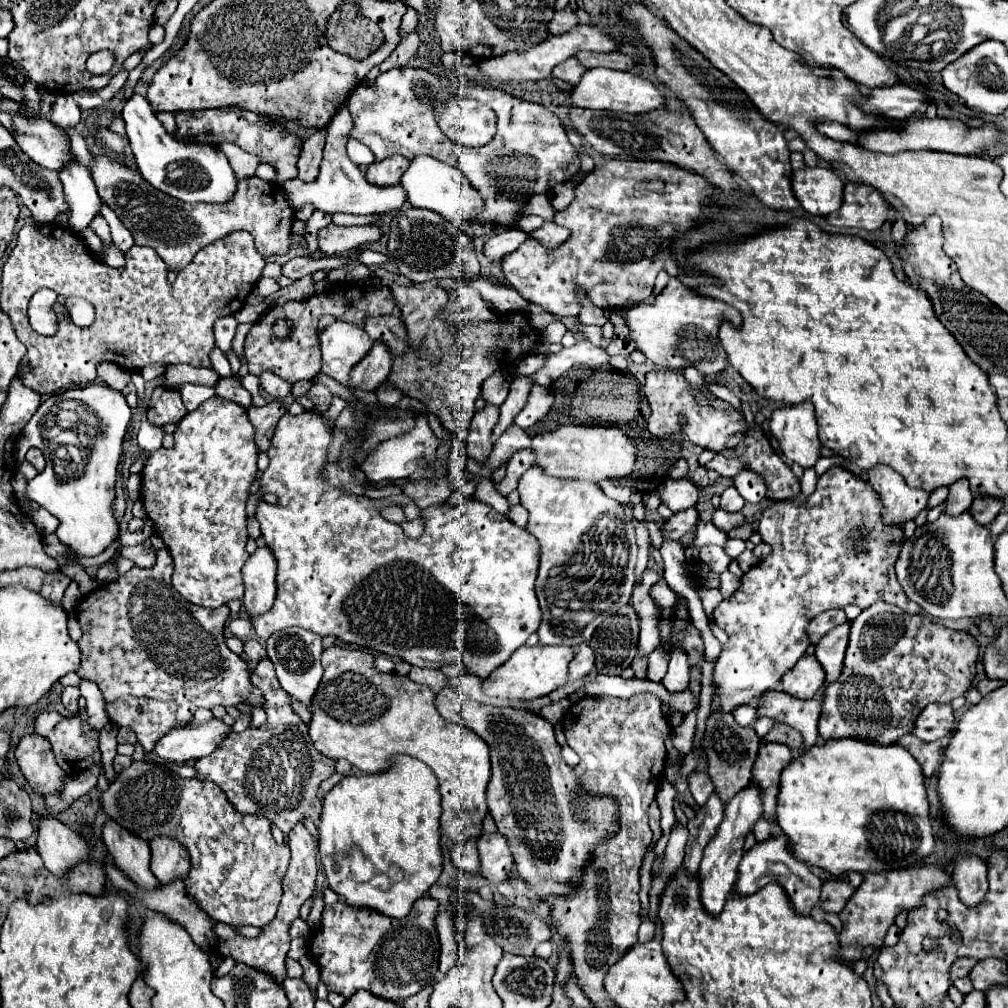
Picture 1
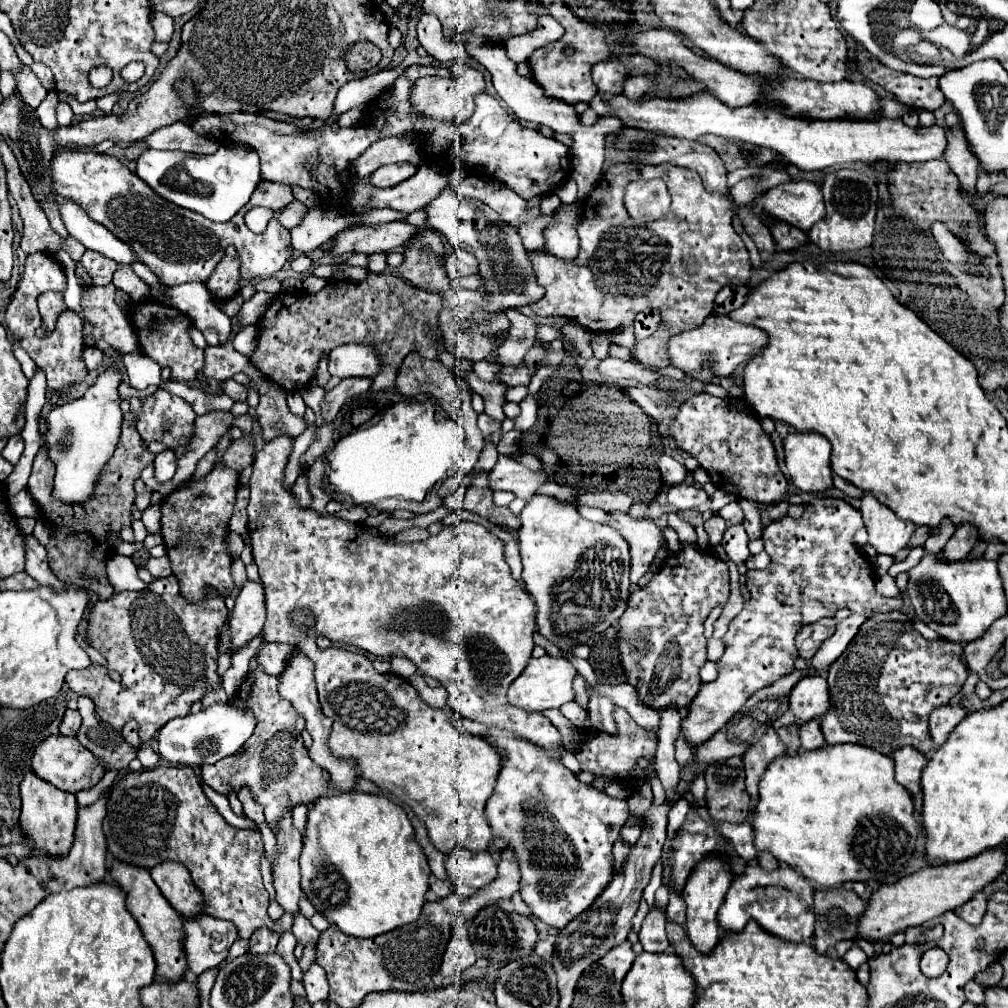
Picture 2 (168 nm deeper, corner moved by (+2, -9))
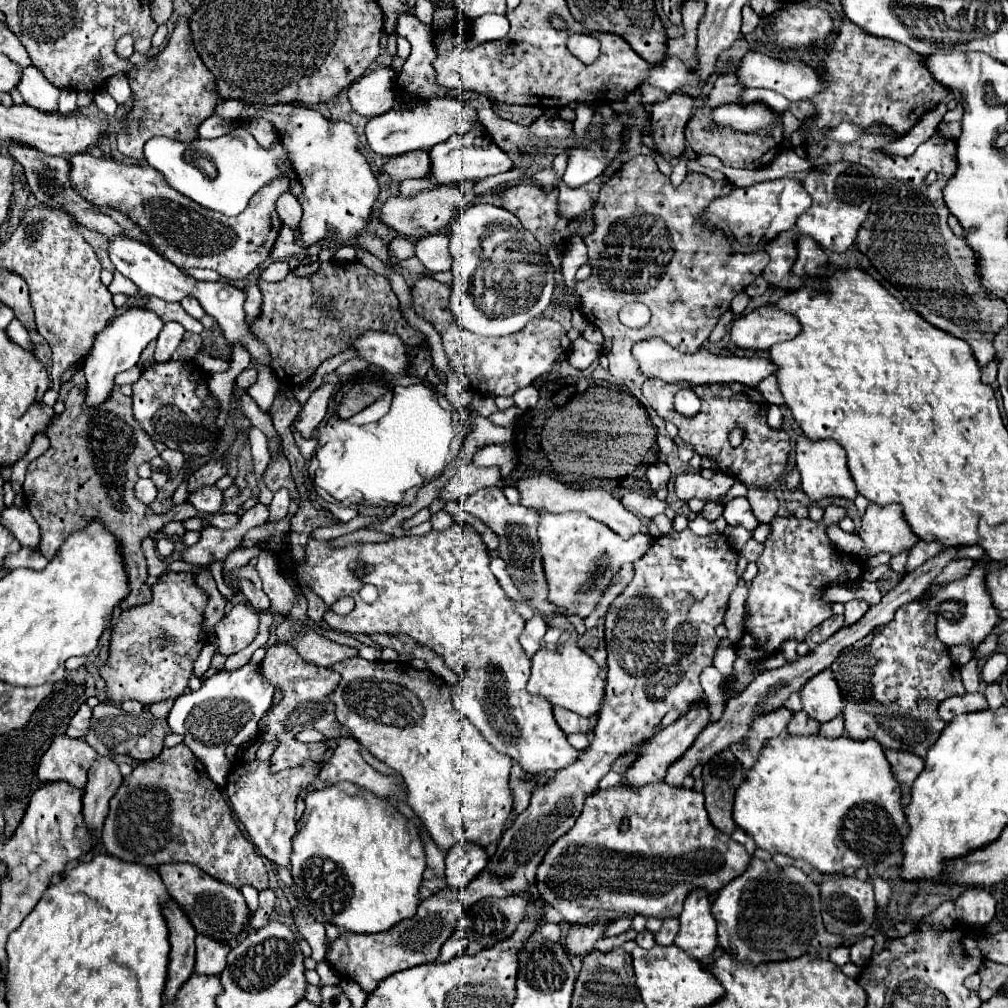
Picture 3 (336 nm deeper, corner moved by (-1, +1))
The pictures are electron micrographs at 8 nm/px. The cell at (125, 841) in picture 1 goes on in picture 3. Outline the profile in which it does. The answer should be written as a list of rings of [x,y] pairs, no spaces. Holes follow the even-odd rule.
[[[174,900],[168,902],[164,914],[166,914],[168,930],[170,930],[170,944],[172,944],[164,998],[166,998],[166,1002],[174,1002],[178,990],[182,988],[186,978],[190,978],[194,972],[196,930],[192,926],[192,922],[186,918],[186,914],[182,914],[182,910],[176,906]]]

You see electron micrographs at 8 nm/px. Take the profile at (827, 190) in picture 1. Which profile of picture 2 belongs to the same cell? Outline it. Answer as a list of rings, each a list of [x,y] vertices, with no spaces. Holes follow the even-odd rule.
[[[791,180],[787,184],[775,186],[763,194],[763,200],[755,202],[757,214],[767,222],[767,212],[801,230],[809,230],[813,224],[823,220],[825,202],[823,192],[817,182]]]

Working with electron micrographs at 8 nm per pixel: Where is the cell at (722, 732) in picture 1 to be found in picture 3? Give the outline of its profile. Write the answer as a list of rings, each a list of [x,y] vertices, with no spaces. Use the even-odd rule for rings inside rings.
[[[730,750],[718,752],[702,770],[704,780],[704,798],[710,822],[718,826],[720,832],[732,834],[736,830],[732,820],[732,802],[736,788],[744,780],[742,766]]]

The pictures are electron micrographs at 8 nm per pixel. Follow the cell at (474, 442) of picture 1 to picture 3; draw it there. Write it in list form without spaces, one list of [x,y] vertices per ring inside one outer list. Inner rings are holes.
[[[478,490],[478,492],[474,492],[472,496],[466,498],[464,510],[468,514],[472,514],[474,518],[482,520],[500,538],[500,546],[498,546],[500,558],[506,562],[506,570],[512,576],[514,586],[528,600],[532,600],[532,602],[528,602],[528,606],[540,616],[562,614],[562,610],[556,608],[548,600],[548,584],[546,584],[546,578],[544,578],[542,552],[540,552],[540,544],[538,544],[538,534],[536,534],[540,514],[536,510],[530,510],[530,508],[524,508],[524,506],[510,506],[508,500],[502,494],[498,494],[498,490]]]

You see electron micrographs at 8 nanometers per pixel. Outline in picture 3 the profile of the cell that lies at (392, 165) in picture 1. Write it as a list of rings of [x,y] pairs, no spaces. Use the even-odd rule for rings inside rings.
[[[416,150],[410,154],[394,156],[388,160],[384,170],[398,182],[406,178],[428,178],[430,176],[430,152]]]

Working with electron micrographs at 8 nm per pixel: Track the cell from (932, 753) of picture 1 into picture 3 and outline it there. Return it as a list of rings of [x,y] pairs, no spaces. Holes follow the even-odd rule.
[[[884,750],[892,774],[898,778],[900,790],[902,790],[902,806],[906,806],[910,800],[910,786],[914,782],[914,778],[922,772],[924,760],[918,758],[916,754],[902,754],[902,752],[894,752],[894,750]]]

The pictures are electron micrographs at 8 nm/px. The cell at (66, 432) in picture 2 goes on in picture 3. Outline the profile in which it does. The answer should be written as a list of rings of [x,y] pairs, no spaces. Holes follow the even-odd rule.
[[[128,306],[106,328],[102,328],[98,332],[98,336],[92,342],[90,356],[84,360],[84,372],[86,372],[86,380],[88,380],[86,404],[96,406],[96,404],[102,404],[108,398],[110,390],[114,388],[114,376],[118,372],[124,372],[124,370],[138,364],[140,354],[144,352],[144,348],[154,338],[158,338],[162,326],[164,326],[164,322],[154,312],[146,310],[144,306]]]

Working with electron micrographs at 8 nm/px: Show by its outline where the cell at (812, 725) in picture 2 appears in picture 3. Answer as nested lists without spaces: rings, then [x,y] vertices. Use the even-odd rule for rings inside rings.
[[[838,716],[838,718],[822,724],[818,736],[822,736],[822,738],[840,738],[840,736],[844,736],[844,718]]]

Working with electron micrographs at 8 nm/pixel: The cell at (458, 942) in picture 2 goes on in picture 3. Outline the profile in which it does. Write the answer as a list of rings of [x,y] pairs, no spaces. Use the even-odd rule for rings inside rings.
[[[460,930],[454,932],[454,934],[446,940],[446,944],[442,946],[438,960],[440,960],[440,962],[450,962],[452,958],[456,958],[460,952],[466,950],[466,944],[468,944],[468,940],[464,938],[464,932],[460,932]]]

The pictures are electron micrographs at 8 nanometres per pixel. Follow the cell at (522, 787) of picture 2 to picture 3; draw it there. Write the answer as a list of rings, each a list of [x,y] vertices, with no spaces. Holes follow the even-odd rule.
[[[652,782],[642,786],[642,790],[614,786],[608,790],[598,790],[586,798],[584,810],[572,830],[548,850],[542,866],[538,868],[536,890],[544,902],[554,906],[570,924],[590,926],[594,922],[614,922],[620,918],[632,918],[636,914],[664,920],[680,916],[682,902],[692,890],[702,888],[708,892],[708,896],[714,896],[732,878],[742,874],[748,862],[750,856],[744,846],[710,824],[700,792],[672,788],[666,782]],[[624,820],[628,822],[626,830],[622,830]],[[636,894],[644,898],[636,898]]]

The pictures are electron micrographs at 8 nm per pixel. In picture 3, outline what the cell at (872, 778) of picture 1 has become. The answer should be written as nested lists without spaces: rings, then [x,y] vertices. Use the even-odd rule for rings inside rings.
[[[776,736],[766,740],[760,758],[750,768],[742,786],[734,796],[734,822],[750,834],[758,848],[770,854],[786,854],[794,860],[806,860],[824,874],[858,870],[858,868],[888,868],[902,860],[902,826],[906,822],[900,806],[900,790],[882,746],[874,740],[854,742],[852,738],[826,740],[820,736]]]

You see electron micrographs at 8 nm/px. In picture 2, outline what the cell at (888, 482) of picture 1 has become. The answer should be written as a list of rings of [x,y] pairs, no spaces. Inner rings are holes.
[[[863,490],[859,510],[869,532],[869,544],[875,546],[879,554],[891,556],[909,544],[911,534],[915,532],[915,524],[911,524],[911,520],[901,520],[895,512],[891,512],[891,508],[879,504],[871,492]]]

